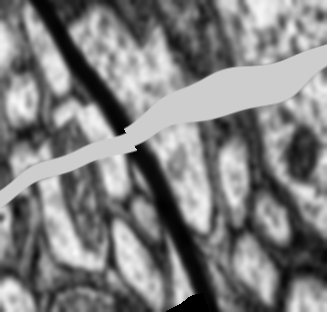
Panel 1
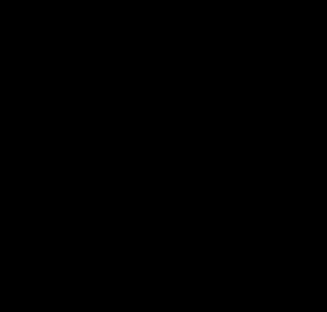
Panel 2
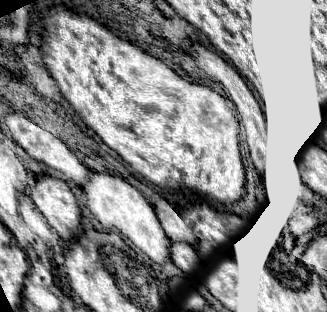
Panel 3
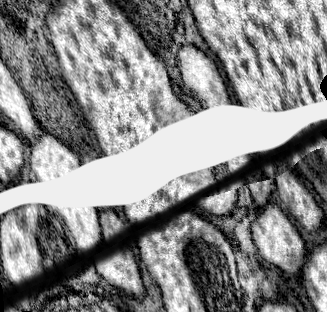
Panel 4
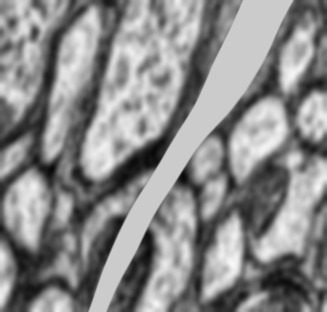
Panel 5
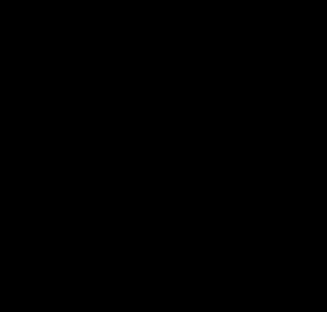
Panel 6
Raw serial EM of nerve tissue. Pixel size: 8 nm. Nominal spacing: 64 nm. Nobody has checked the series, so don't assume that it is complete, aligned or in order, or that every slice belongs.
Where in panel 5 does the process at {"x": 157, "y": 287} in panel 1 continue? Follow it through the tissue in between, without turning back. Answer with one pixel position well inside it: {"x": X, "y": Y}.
{"x": 222, "y": 264}

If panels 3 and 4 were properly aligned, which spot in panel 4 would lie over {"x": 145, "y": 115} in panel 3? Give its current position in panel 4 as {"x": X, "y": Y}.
{"x": 138, "y": 121}

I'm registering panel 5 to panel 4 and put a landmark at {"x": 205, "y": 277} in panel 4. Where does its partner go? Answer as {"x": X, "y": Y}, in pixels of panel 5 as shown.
{"x": 130, "y": 278}

